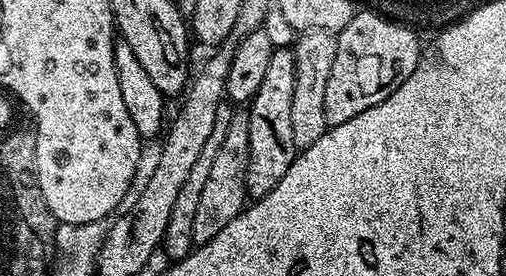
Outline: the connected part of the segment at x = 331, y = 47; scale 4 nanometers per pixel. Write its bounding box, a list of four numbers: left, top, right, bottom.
[290,31,336,152]

